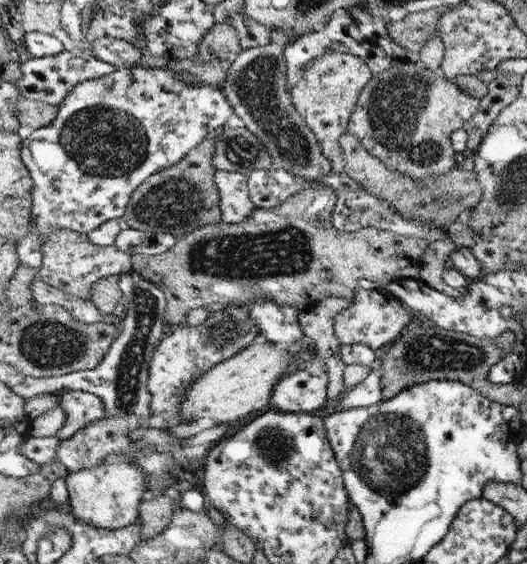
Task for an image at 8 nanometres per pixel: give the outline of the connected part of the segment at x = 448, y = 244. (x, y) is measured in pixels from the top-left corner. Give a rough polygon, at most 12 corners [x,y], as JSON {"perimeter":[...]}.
{"perimeter":[[449,238],[431,243],[420,259],[419,278],[451,296],[462,289],[447,285],[442,273],[451,251]]}

